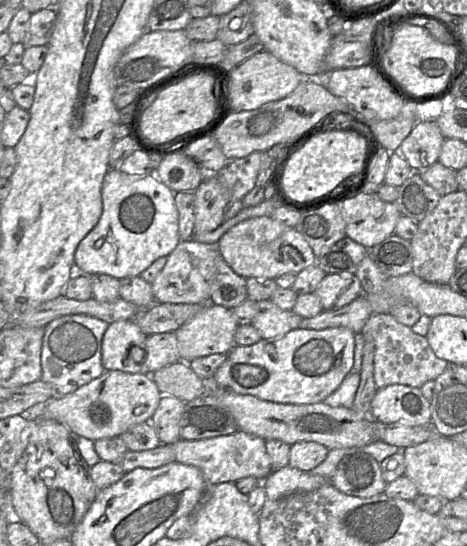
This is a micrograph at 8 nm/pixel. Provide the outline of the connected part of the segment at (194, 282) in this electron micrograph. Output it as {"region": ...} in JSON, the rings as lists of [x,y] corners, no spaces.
{"region":[[[195,240],[180,241],[167,256],[167,262],[151,283],[154,298],[159,303],[202,304],[209,302],[210,279],[219,255],[217,245]]]}

